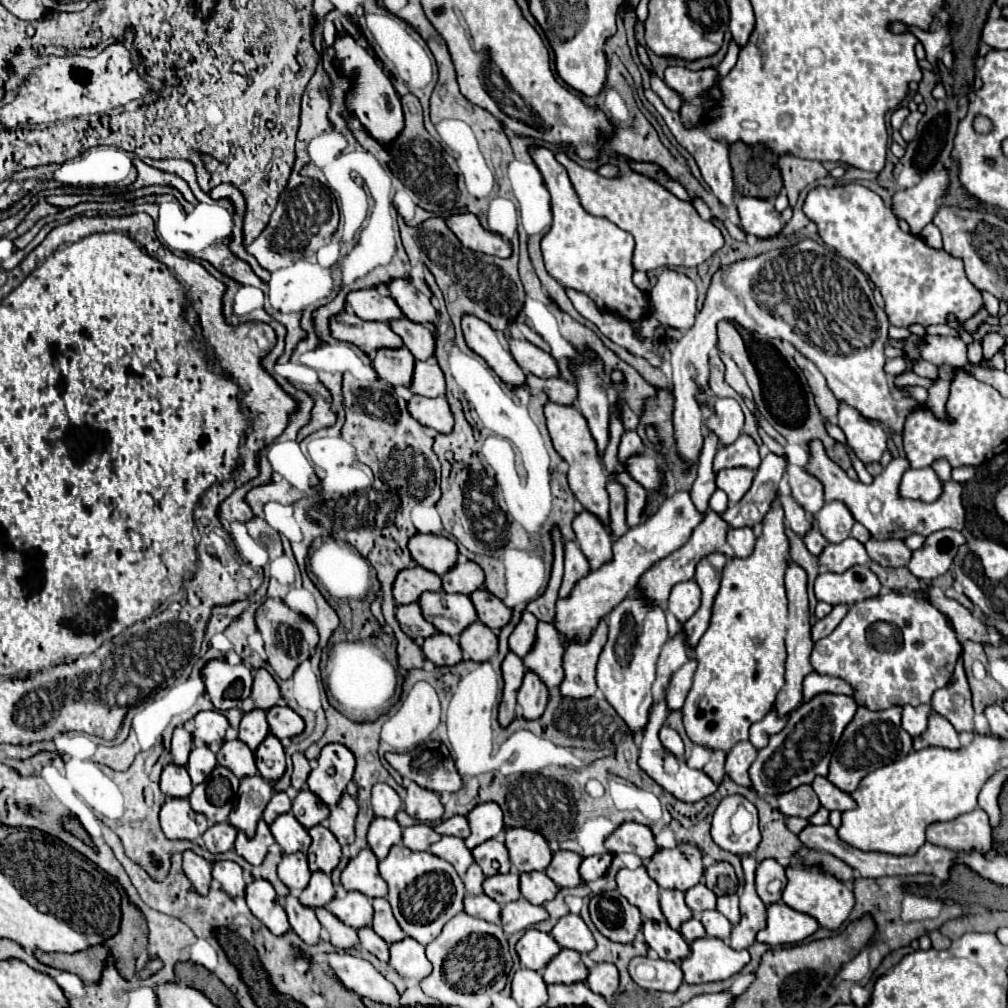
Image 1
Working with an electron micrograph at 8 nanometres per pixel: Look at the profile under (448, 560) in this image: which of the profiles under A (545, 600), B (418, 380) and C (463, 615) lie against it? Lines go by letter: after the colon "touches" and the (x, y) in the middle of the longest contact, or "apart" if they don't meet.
A: apart
B: apart
C: apart

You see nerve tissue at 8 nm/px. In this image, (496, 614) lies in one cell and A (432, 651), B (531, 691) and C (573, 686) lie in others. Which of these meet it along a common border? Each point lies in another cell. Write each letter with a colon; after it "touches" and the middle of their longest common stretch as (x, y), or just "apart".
A: apart
B: apart
C: apart

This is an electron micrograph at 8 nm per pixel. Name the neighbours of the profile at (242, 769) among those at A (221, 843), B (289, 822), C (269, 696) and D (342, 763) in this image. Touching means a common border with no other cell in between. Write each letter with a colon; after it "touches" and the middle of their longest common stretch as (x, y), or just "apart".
A: apart
B: apart
C: apart
D: apart

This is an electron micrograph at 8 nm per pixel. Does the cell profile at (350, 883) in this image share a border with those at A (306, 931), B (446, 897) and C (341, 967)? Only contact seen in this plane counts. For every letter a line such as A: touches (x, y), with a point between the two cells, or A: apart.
A: apart
B: touches (383, 878)
C: apart

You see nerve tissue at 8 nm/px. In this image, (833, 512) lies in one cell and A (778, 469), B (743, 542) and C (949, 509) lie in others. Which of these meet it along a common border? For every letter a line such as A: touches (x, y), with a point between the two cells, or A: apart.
A: apart
B: apart
C: touches (845, 505)

